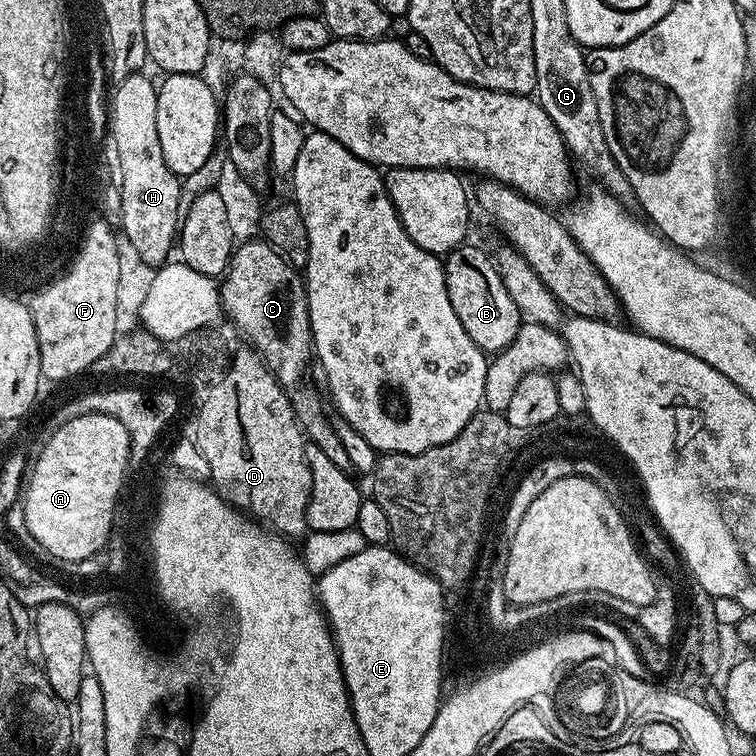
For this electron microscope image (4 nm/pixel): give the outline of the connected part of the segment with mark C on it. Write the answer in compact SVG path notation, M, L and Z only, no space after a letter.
M255 238L241 243L232 253L232 263L220 284L220 306L225 317L236 323L247 343L259 352L269 369L276 375L287 392L294 414L305 437L334 462L342 471L353 471L350 454L338 438L336 424L328 421L320 396L304 381L308 363L313 363L312 327L308 313L308 289L301 273L282 254L278 254L268 241Z

